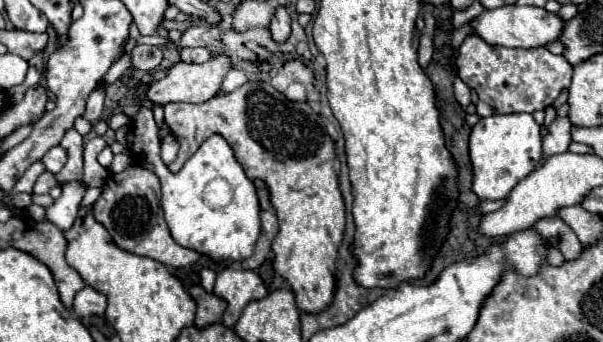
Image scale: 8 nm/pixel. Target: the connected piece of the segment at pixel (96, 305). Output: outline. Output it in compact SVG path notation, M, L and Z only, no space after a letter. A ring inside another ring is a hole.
M93 287L81 289L75 297L75 303L73 303L73 311L75 311L77 317L89 315L89 313L103 315L105 307L107 307L107 297L103 293L99 293L97 289L93 289Z

